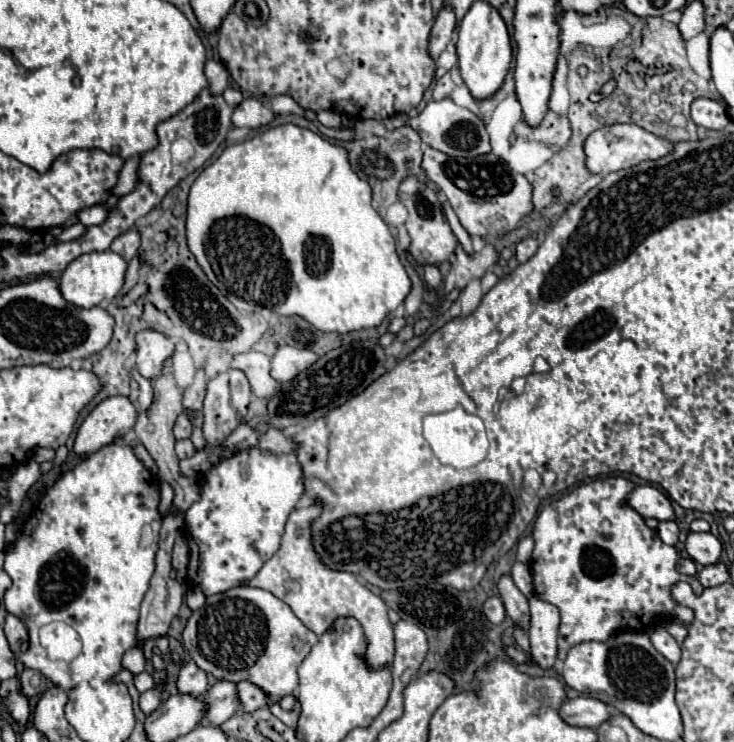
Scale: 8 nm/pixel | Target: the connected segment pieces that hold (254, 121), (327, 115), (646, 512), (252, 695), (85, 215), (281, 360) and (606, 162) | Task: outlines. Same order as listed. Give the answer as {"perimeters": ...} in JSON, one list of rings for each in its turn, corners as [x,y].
{"perimeters":[[[[247,98],[243,100],[233,116],[231,116],[233,124],[235,126],[249,126],[249,128],[261,128],[261,126],[267,126],[275,120],[275,114],[273,110],[269,110],[261,100],[255,100],[255,98]]],[[[323,110],[317,113],[318,121],[329,128],[340,128],[341,119],[338,118],[338,112],[335,110]]],[[[652,484],[638,485],[629,496],[627,506],[637,510],[645,520],[657,518],[657,520],[673,520],[673,506],[669,498],[661,490]]],[[[239,682],[237,684],[237,698],[239,698],[241,708],[245,712],[255,712],[267,704],[267,696],[263,694],[263,690],[253,686],[251,682]]],[[[97,204],[97,206],[91,206],[87,210],[83,210],[79,214],[79,222],[85,224],[85,226],[97,226],[101,222],[105,222],[105,218],[109,216],[109,210],[111,208],[105,208],[103,204]]],[[[281,346],[275,356],[271,358],[271,374],[277,382],[289,382],[299,372],[309,368],[317,356],[311,350],[305,348],[293,348],[293,346]]],[[[615,124],[615,126],[605,126],[595,130],[587,142],[585,142],[585,156],[587,156],[587,168],[593,174],[599,176],[607,176],[611,172],[617,170],[625,170],[629,166],[637,166],[637,162],[645,162],[645,160],[657,160],[663,158],[665,154],[669,154],[669,150],[673,150],[675,142],[655,136],[635,124]]]]}

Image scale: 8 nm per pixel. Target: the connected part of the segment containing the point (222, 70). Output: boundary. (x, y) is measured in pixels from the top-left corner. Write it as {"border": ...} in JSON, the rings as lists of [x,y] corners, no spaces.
{"border":[[[211,58],[207,64],[205,64],[205,76],[209,80],[209,88],[213,94],[223,94],[223,90],[227,88],[229,84],[229,70],[227,66],[217,60],[217,58]]]}

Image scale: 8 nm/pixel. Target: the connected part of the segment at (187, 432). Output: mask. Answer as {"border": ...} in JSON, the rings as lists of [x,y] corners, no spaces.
{"border":[[[179,414],[177,422],[175,422],[175,428],[173,428],[173,434],[177,440],[185,440],[191,436],[191,420],[187,414]]]}

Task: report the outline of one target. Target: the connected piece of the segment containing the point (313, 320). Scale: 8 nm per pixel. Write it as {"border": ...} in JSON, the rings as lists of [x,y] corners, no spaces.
{"border":[[[293,124],[269,128],[263,134],[255,136],[253,140],[227,146],[223,154],[199,174],[199,178],[193,182],[189,190],[187,246],[197,258],[197,264],[201,266],[209,282],[213,282],[213,286],[217,286],[221,294],[237,310],[259,312],[261,308],[269,308],[271,312],[277,312],[281,316],[301,316],[303,320],[307,320],[321,332],[347,334],[347,332],[355,332],[363,328],[375,328],[387,318],[387,314],[391,314],[399,304],[403,304],[411,292],[411,280],[397,256],[395,238],[391,236],[387,224],[381,220],[377,210],[373,210],[371,188],[351,170],[347,152],[341,146],[335,146],[329,140],[321,138],[317,132],[311,132],[307,128],[299,128]]]}

